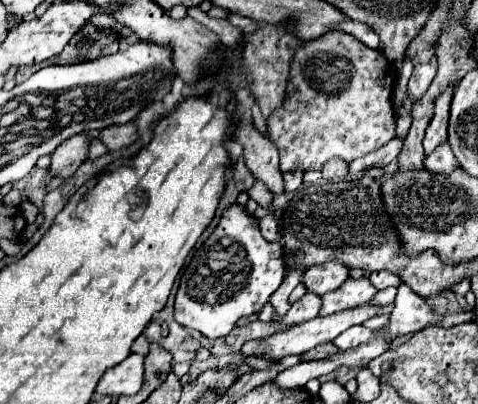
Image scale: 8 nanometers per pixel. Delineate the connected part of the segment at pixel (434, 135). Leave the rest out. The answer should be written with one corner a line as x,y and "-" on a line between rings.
447,89
435,105
433,121
425,135
425,151
435,151
441,143
447,141
447,121
449,121
449,103
451,103
453,89

